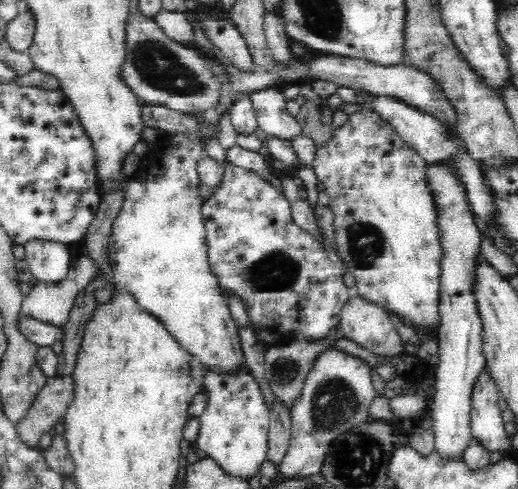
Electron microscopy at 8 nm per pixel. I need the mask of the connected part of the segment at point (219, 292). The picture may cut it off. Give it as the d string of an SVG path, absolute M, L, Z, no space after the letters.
M202 131L180 132L149 143L154 149L143 158L141 167L130 177L120 212L113 222L109 261L115 289L131 294L140 309L155 315L183 350L199 358L204 370L232 372L240 371L246 360L240 346L239 330L229 311L228 298L208 265L205 227L200 213L203 200L198 195L200 179L196 165L205 152L202 142L208 137L211 135L204 135Z

